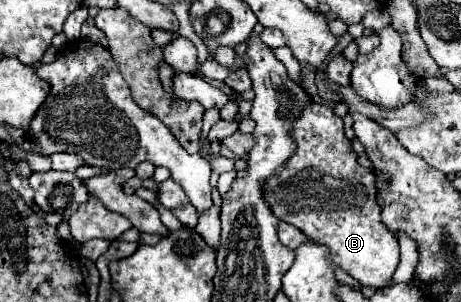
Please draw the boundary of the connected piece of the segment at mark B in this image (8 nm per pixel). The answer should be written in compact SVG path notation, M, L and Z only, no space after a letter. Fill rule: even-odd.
M313 102L313 106L307 106L301 112L297 124L293 124L293 140L297 142L297 152L289 158L289 162L285 162L285 166L281 166L269 184L265 184L265 196L273 214L279 220L297 226L307 238L327 246L339 268L351 274L361 286L391 286L393 272L399 266L399 244L395 234L381 222L375 174L357 162L357 154L353 152L351 142L343 132L343 120L337 118L327 104Z

